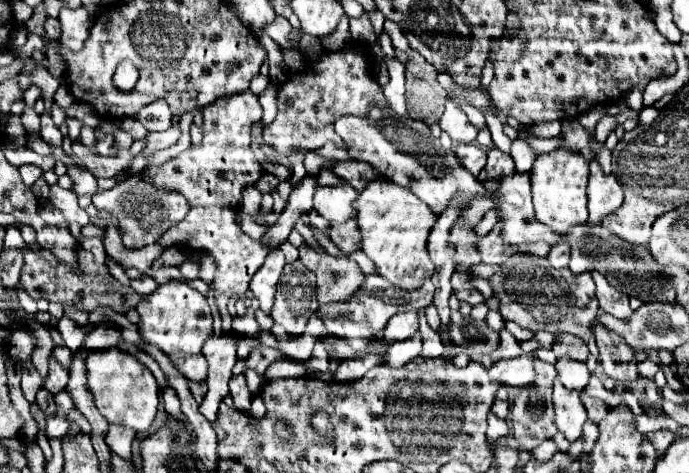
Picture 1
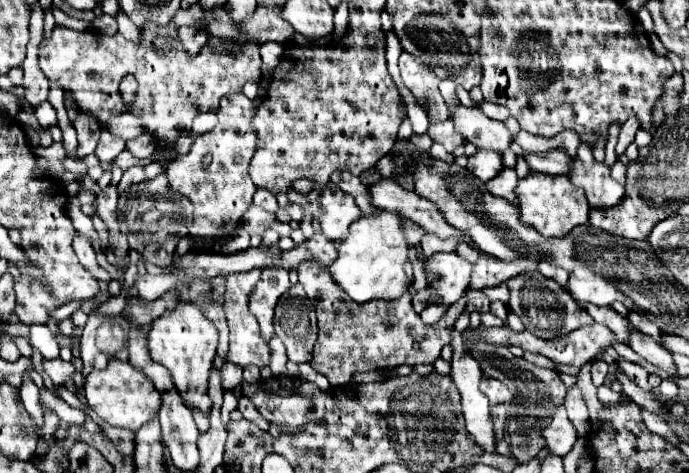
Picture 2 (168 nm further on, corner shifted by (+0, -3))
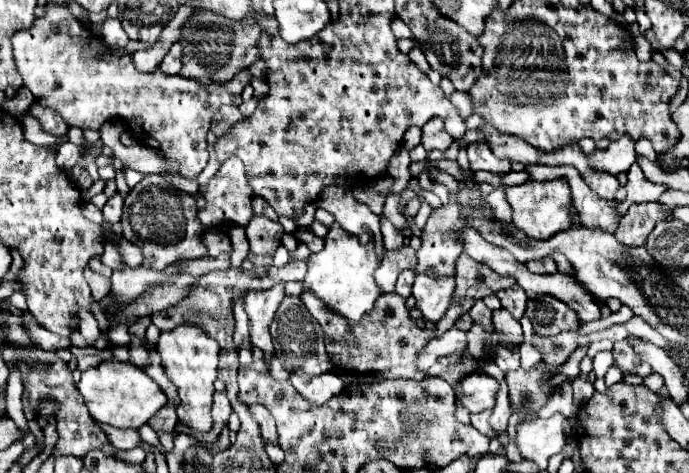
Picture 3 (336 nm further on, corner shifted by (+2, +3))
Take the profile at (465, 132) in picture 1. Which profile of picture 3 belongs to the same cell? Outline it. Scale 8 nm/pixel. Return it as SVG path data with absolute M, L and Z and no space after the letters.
M432 117L424 127L422 127L422 145L424 149L440 149L446 151L452 145L452 137L444 129L444 121L440 117Z

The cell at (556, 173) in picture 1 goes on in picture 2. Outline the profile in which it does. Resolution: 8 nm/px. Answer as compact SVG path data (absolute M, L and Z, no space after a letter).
M530 173L528 177L520 179L516 189L518 207L520 207L520 221L532 225L544 237L562 237L568 235L576 225L588 223L590 205L582 195L582 189L576 189L568 177L564 175L542 175Z

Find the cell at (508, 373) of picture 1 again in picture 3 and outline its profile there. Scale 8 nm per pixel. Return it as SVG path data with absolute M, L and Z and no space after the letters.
M474 371L466 375L462 381L462 403L464 407L470 409L470 413L488 411L496 403L498 389L500 389L500 383L494 377L482 371Z

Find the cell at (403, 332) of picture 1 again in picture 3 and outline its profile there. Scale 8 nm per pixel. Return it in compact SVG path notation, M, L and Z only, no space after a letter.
M428 275L416 277L412 295L416 297L416 305L420 307L422 315L428 321L436 323L444 317L452 301L454 287L456 287L454 277L438 277L438 279L428 279Z

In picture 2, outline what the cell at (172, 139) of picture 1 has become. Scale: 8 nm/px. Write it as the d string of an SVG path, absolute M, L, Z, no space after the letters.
M130 167L130 169L122 175L122 181L118 183L118 195L122 195L124 191L128 191L130 185L142 183L142 181L144 181L144 169L142 169L142 167Z

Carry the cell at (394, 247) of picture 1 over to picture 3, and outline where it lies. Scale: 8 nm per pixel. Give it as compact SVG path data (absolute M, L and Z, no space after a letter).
M334 223L328 229L324 249L308 257L308 273L302 281L302 289L316 293L328 309L344 315L346 319L360 321L362 315L372 309L376 297L380 297L380 289L374 281L374 271L378 265L380 259L376 255L376 241L372 233L350 235Z

